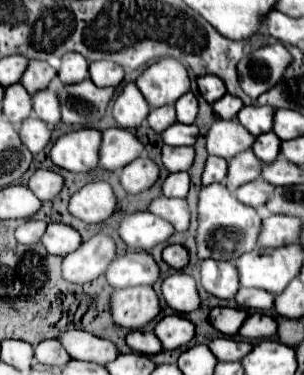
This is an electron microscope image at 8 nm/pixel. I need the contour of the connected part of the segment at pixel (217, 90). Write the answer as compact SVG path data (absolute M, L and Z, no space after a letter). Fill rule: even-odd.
M215 75L199 77L197 85L199 85L199 91L201 91L201 95L203 95L203 99L207 103L215 103L215 101L219 101L227 93L225 83L219 77L215 77Z

